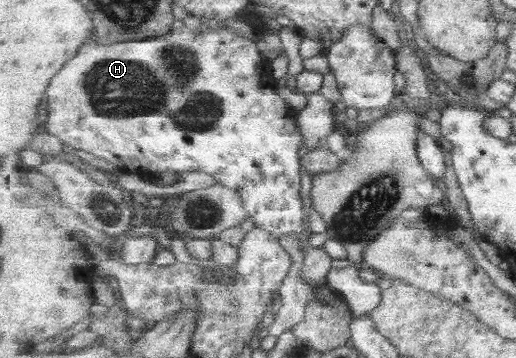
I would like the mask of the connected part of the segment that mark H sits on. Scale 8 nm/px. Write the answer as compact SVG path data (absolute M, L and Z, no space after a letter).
M222 23L220 27L210 27L210 24L203 24L202 33L196 33L188 27L176 30L173 29L156 39L148 41L126 41L126 43L114 43L114 45L96 45L88 43L82 47L76 55L76 59L68 61L68 67L52 79L48 87L48 119L46 119L46 131L56 135L62 143L72 148L81 149L92 153L100 159L101 165L113 172L136 173L143 177L154 172L174 172L177 174L186 171L205 172L211 175L216 182L237 191L244 200L248 220L255 225L270 232L275 237L285 235L297 235L299 238L306 229L304 222L304 203L302 203L302 185L300 185L301 158L300 147L305 146L305 137L299 130L297 118L299 113L296 110L290 111L288 103L276 93L274 89L274 78L272 71L264 67L264 59L260 57L260 51L252 39L246 39L235 32L233 23Z

